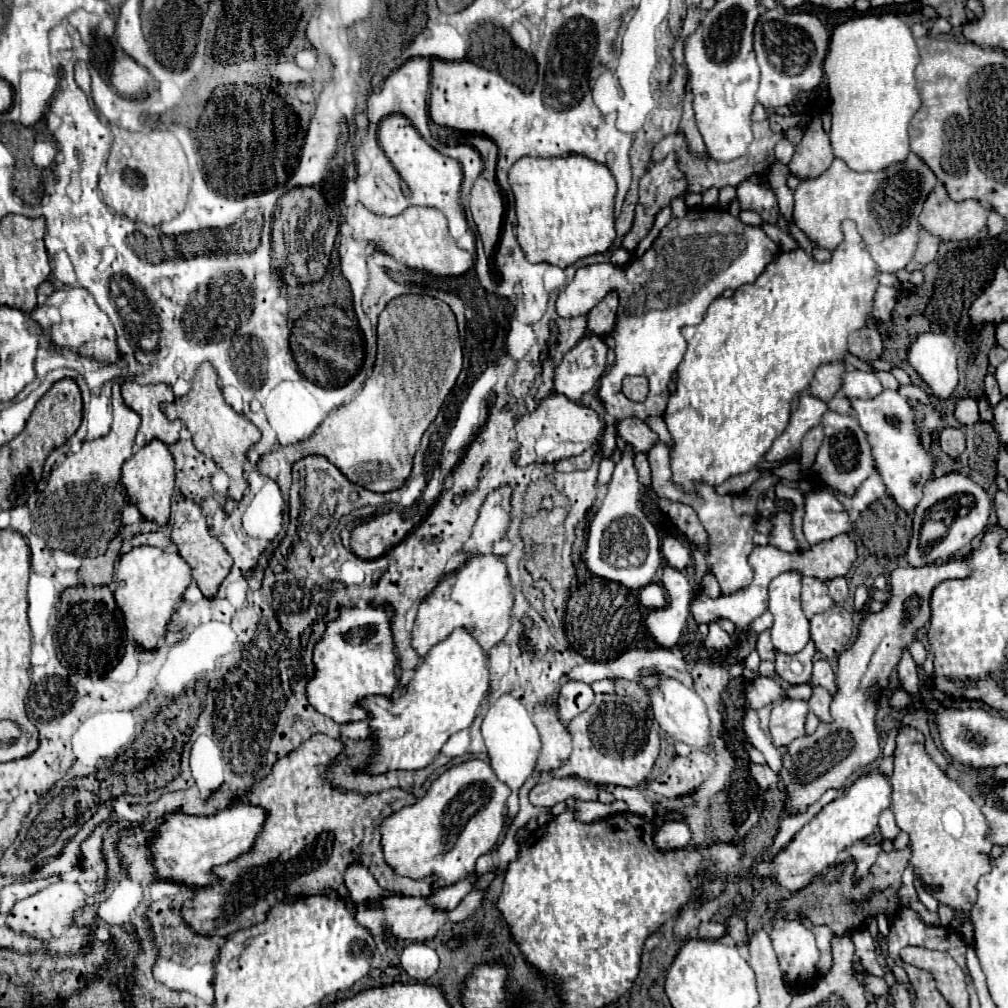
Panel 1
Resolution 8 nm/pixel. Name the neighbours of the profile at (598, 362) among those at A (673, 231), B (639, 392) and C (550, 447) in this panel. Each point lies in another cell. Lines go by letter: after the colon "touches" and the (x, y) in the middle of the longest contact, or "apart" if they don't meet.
A: touches (601, 375)
B: apart
C: touches (565, 396)

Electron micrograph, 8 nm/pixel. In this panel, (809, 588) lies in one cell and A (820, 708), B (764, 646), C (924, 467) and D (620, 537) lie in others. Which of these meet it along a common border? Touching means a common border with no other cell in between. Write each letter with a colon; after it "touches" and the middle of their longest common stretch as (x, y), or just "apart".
A: apart
B: apart
C: apart
D: apart

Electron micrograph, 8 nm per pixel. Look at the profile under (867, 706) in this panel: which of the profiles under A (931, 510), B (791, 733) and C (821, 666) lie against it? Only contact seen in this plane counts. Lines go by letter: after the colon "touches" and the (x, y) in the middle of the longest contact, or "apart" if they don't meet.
A: touches (926, 562)
B: touches (795, 739)
C: touches (835, 683)

